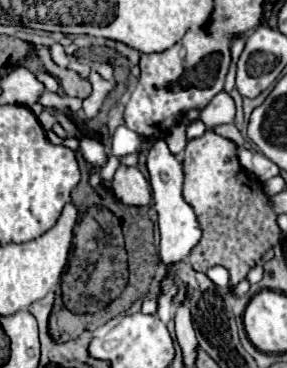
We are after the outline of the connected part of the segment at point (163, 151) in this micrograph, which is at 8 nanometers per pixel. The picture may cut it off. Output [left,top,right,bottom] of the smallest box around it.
[147,140,201,266]

